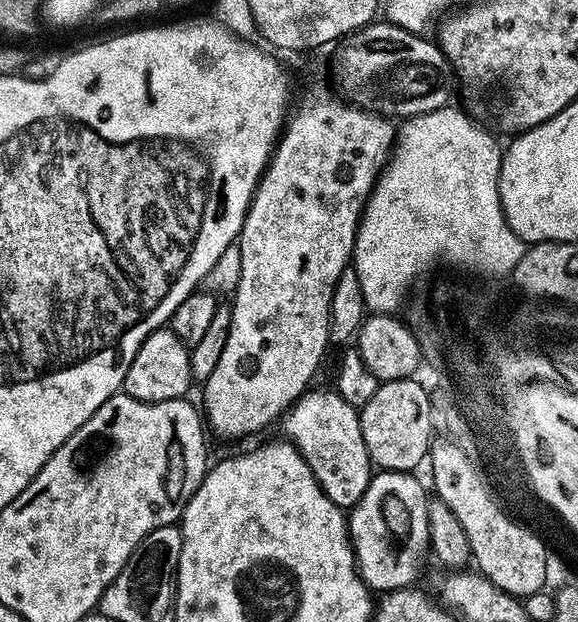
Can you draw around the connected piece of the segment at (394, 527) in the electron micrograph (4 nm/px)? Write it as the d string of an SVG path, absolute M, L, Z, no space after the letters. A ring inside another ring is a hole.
M403 471L374 474L367 493L348 516L349 537L357 557L357 570L370 592L388 593L412 588L416 584L413 582L421 575L425 555L427 559L430 554L427 509L431 495L427 487L425 492L417 477ZM373 519L386 519L389 523L373 523Z

